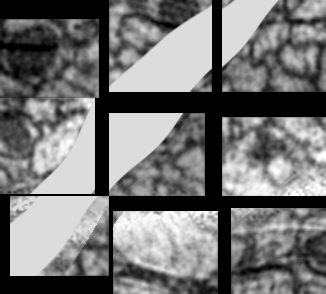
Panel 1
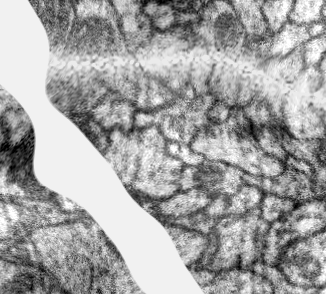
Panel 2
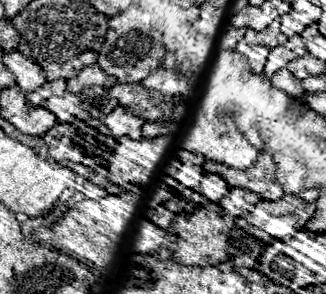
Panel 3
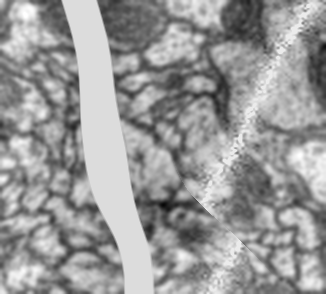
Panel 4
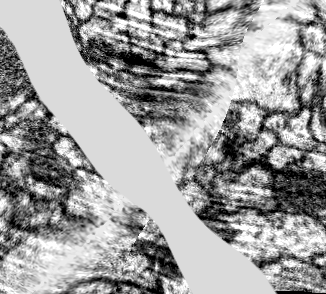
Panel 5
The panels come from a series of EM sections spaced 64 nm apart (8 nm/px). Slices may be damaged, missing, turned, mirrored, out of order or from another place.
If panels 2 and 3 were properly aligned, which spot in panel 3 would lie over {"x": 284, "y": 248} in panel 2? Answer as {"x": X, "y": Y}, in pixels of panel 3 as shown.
{"x": 260, "y": 246}

